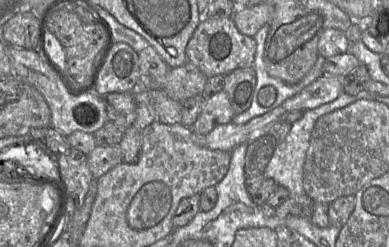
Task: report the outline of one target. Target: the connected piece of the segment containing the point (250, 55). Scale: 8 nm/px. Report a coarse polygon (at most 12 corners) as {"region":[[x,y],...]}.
{"region":[[201,17],[186,46],[207,78],[252,68],[255,39]]}

